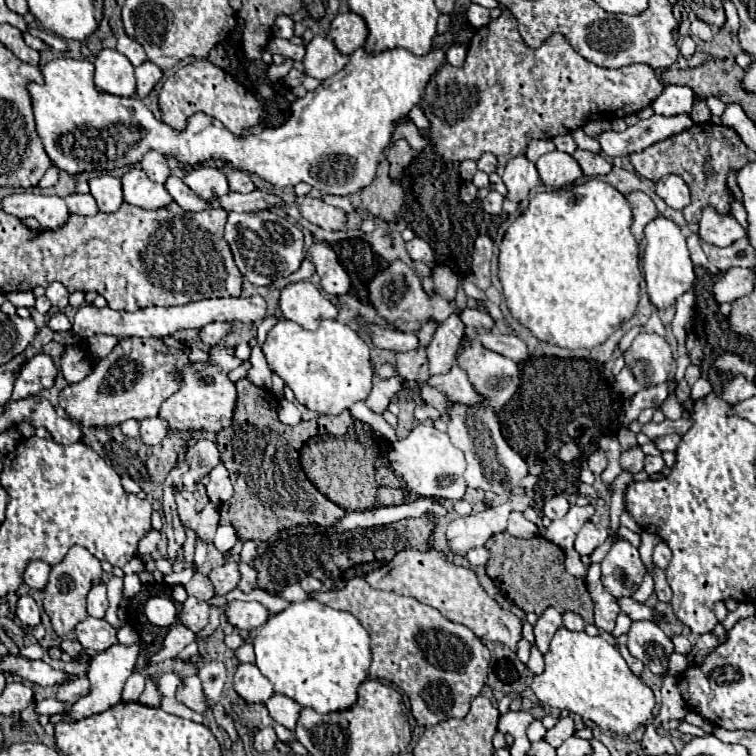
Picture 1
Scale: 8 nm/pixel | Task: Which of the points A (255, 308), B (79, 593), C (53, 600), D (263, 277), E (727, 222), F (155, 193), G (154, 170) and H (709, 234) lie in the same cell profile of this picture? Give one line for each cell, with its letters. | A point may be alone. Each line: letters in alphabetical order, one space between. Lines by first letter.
A
B C
D
E H
F
G

